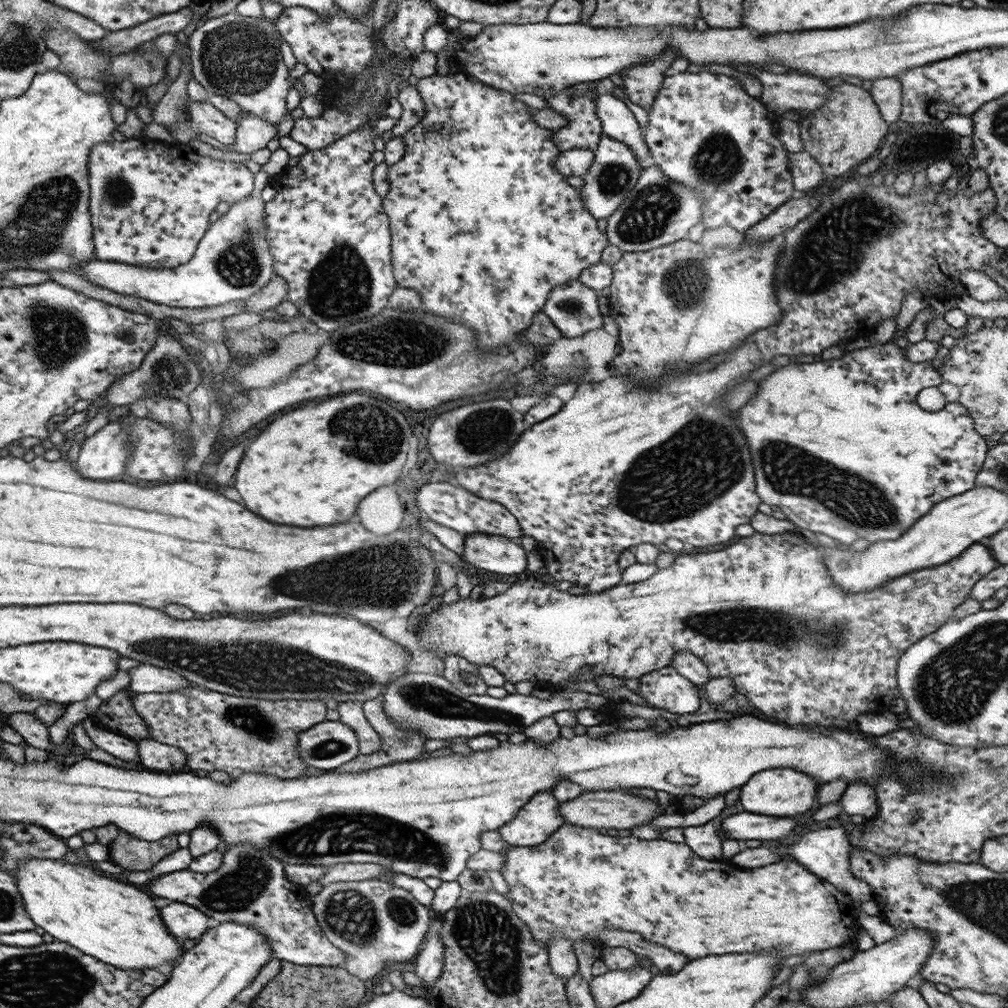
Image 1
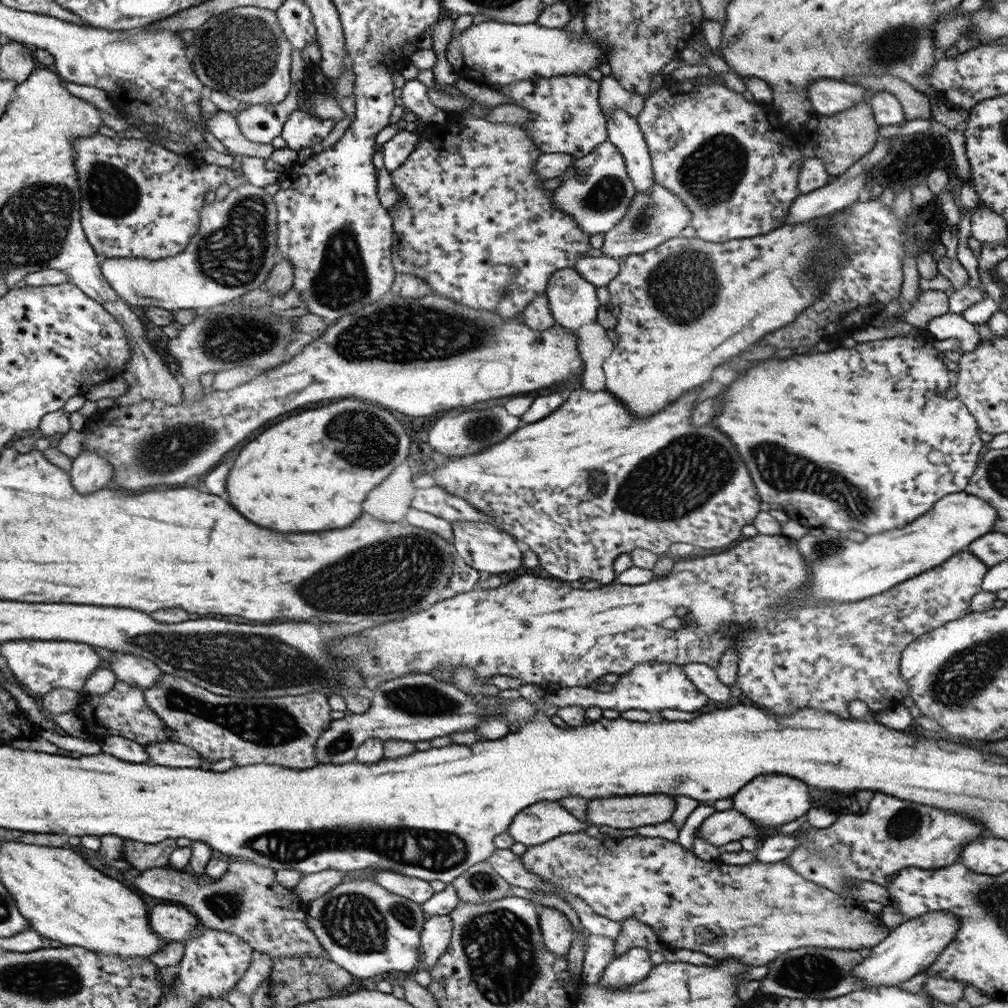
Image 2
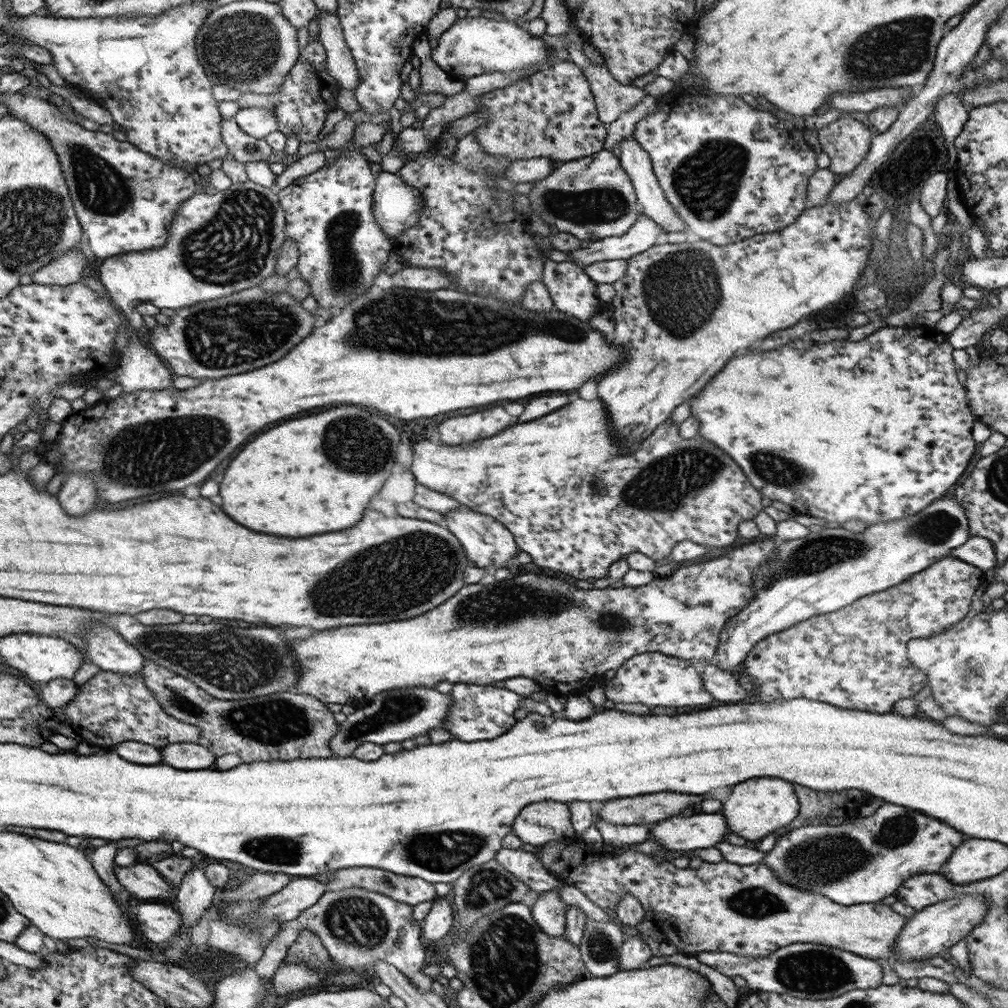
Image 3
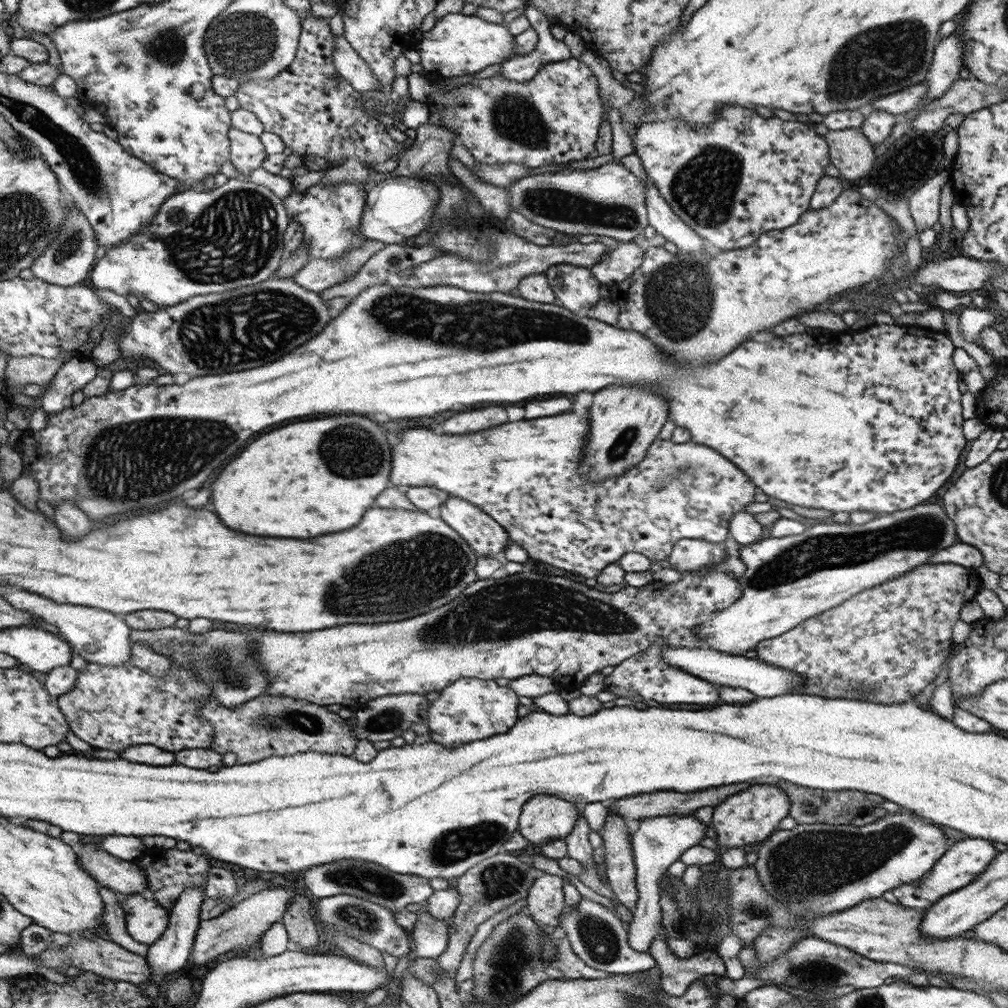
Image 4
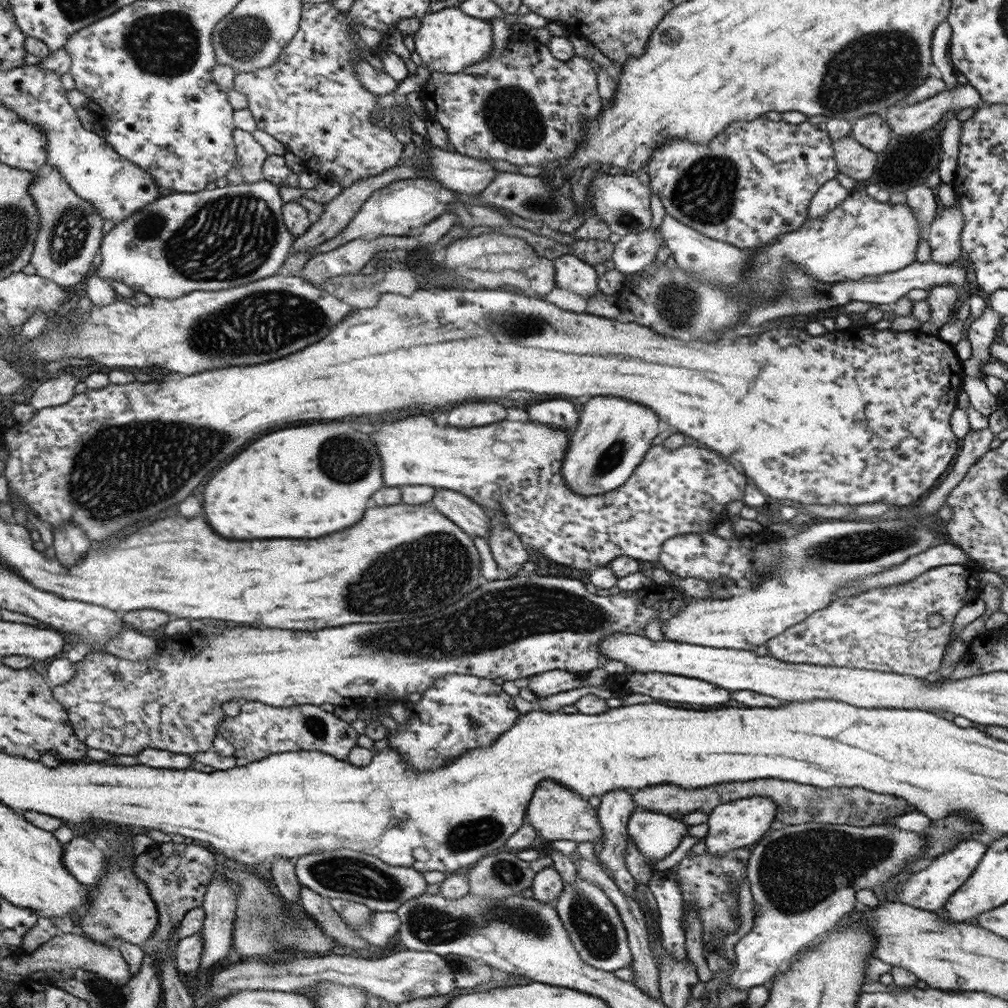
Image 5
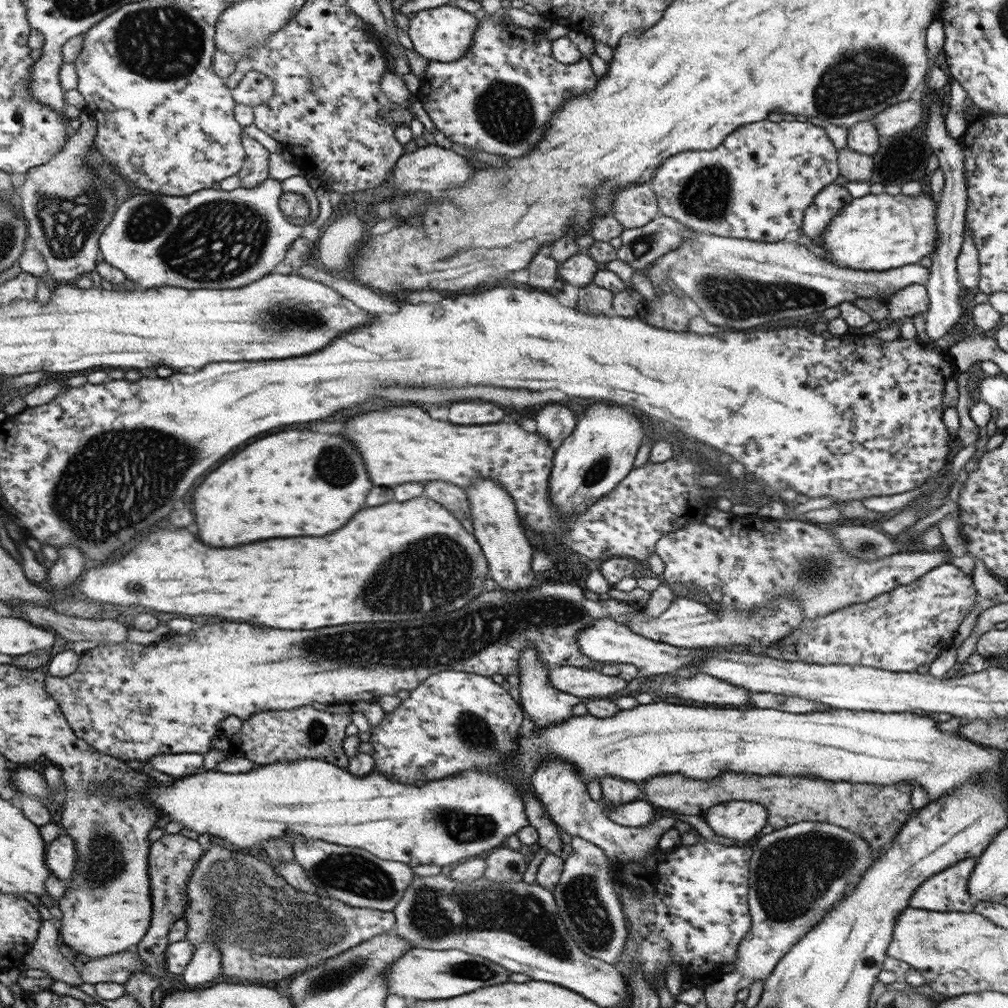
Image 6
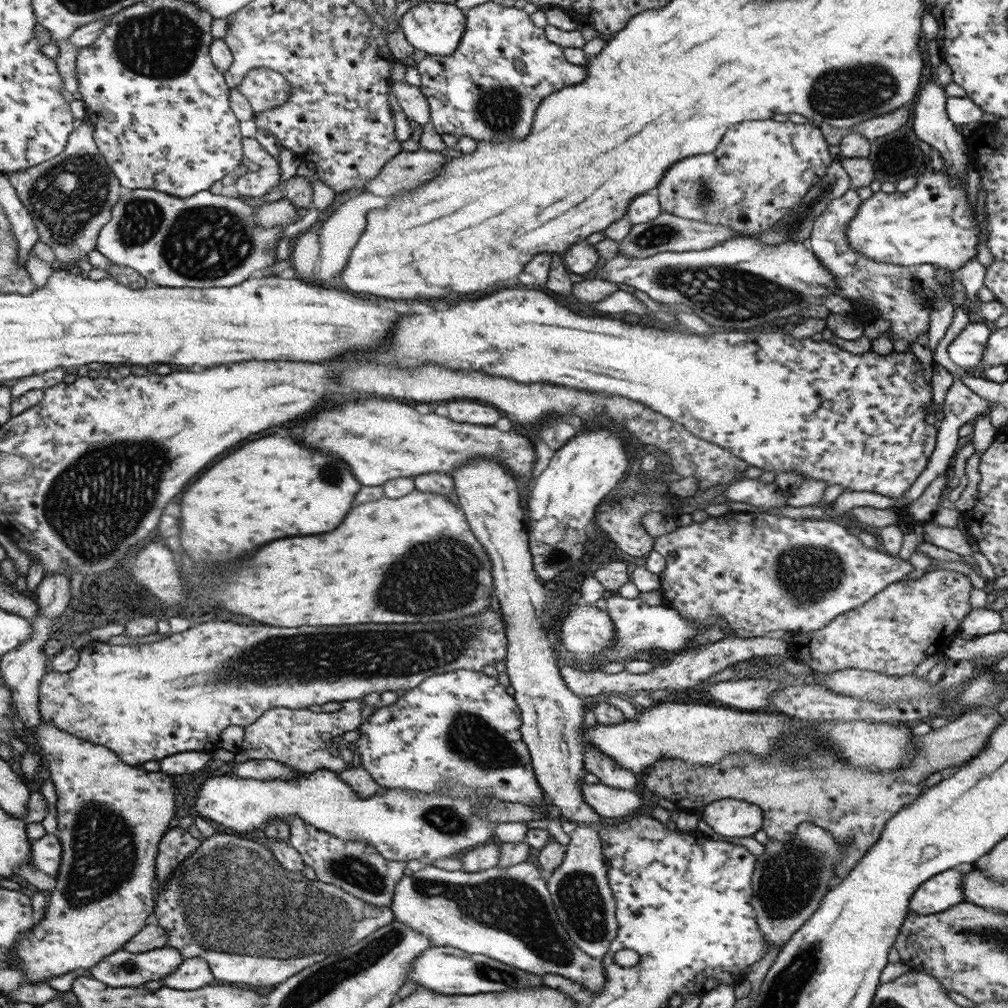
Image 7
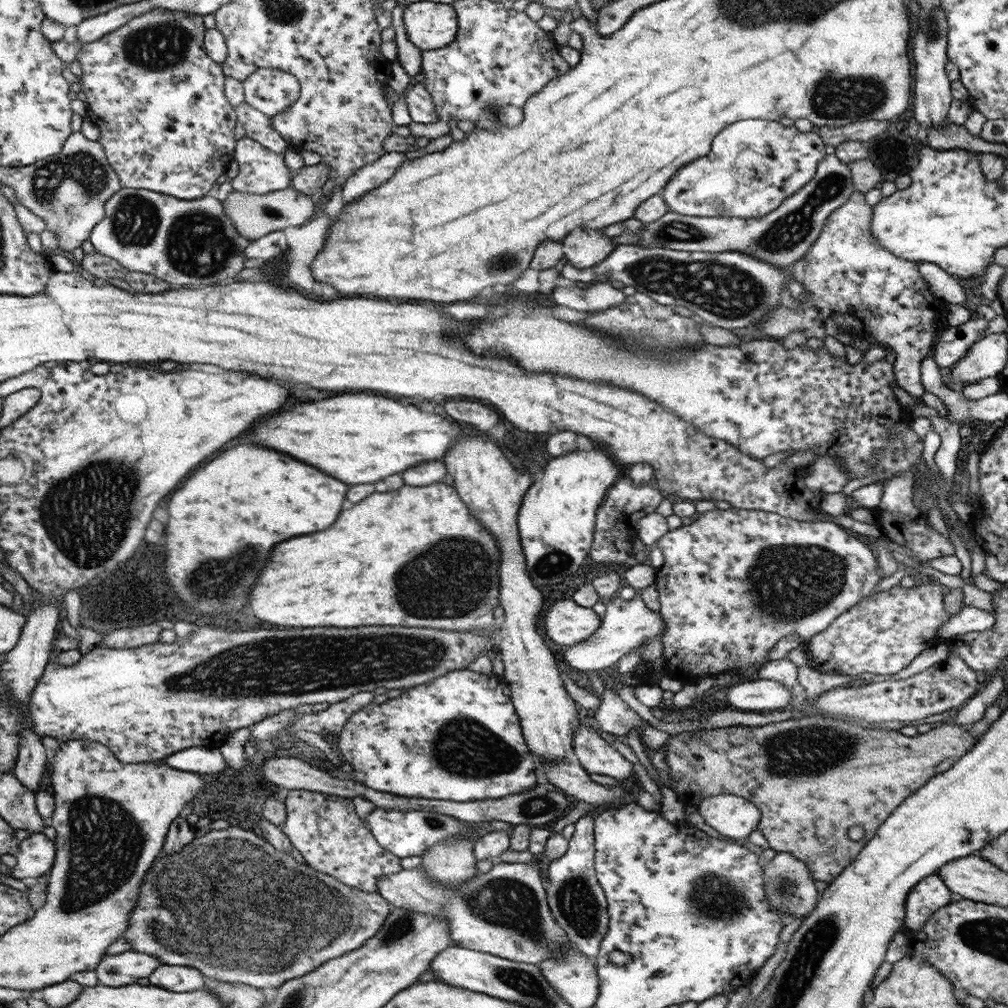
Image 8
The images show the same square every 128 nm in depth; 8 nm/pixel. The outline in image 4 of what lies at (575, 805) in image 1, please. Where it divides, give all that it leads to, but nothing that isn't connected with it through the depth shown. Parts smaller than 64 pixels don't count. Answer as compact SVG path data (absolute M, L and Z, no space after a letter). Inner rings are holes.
M748 782L732 784L732 786L718 786L718 788L710 787L706 790L694 791L691 793L674 792L674 790L672 790L672 792L670 792L670 790L662 792L662 790L660 790L660 792L652 792L652 794L636 794L636 796L616 799L609 807L609 811L618 811L622 817L636 820L657 816L696 815L699 809L706 806L718 806L729 796L740 794L740 792L744 792L746 788L750 788Z

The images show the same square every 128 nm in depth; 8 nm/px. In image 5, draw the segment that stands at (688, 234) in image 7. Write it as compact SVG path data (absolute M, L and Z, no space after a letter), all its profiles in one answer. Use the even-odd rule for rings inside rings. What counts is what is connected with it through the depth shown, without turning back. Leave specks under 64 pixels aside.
M650 227L641 234L626 234L615 244L612 260L616 270L624 276L642 271L656 258L658 250L666 245L660 228Z

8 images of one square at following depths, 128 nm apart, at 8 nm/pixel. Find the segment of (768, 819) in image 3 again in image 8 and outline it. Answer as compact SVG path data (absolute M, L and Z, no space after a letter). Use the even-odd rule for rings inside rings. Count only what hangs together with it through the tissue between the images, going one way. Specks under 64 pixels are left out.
M733 794L706 797L697 808L708 826L728 838L747 839L760 822L758 807Z

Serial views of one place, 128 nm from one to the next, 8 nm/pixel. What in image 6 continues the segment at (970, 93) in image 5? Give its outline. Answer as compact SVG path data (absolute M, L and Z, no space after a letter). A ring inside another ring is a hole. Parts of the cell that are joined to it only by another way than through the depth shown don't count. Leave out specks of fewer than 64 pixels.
M906 100L893 104L889 108L882 110L876 117L873 117L870 122L876 128L880 137L894 136L900 132L908 132L917 124L921 124L922 102L914 102L914 100Z

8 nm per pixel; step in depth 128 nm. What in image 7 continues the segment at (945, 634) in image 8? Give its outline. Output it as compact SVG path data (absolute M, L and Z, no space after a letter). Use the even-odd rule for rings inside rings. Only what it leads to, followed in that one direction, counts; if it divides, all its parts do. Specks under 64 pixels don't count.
M974 608L957 628L957 636L965 640L974 640L998 632L1000 626L1002 626L1000 613L985 608Z

